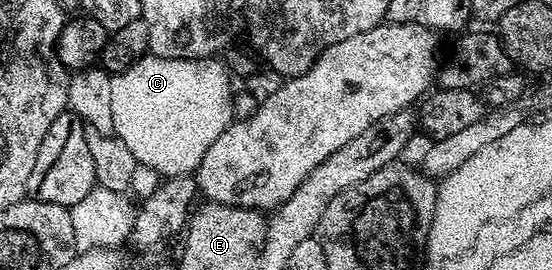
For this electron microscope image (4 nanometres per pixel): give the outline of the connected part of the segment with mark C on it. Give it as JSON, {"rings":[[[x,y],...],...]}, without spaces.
{"rings":[[[146,53],[134,65],[113,76],[111,81],[111,109],[115,127],[113,134],[129,146],[136,161],[143,168],[146,166],[160,173],[162,177],[195,172],[210,145],[233,122],[234,87],[230,85],[231,74],[227,66],[225,64],[223,66],[220,61],[214,57],[160,58]]]}

